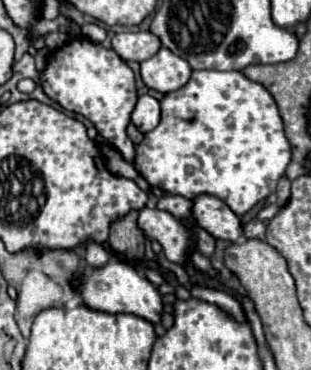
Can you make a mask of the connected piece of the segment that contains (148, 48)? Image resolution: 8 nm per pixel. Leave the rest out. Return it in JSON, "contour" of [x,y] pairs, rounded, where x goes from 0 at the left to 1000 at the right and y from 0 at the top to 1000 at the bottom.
{"contour":[[[389,86],[363,97],[357,119],[363,135],[395,162],[434,162],[434,168],[460,168],[486,157],[518,130],[511,103],[486,86]]]}

